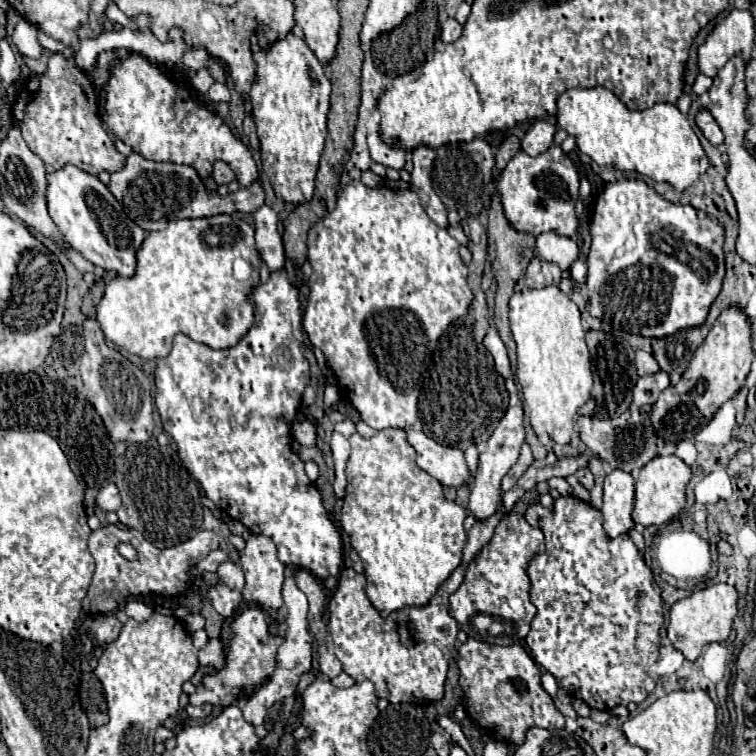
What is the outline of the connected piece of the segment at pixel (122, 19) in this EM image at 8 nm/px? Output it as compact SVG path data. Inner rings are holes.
M109 3L107 5L107 11L105 11L105 15L111 19L111 21L115 21L115 23L119 23L119 25L123 25L123 27L131 27L131 29L137 29L135 27L135 23L115 5L115 3Z

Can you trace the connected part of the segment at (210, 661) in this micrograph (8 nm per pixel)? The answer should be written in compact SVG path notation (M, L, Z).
M209 639L207 645L199 651L199 663L209 665L213 669L219 669L219 667L223 667L223 661L225 661L225 653L223 653L221 641L219 639Z

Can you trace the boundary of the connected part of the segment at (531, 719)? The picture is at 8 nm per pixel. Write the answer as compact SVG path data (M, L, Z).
M467 639L459 647L459 685L465 693L467 715L481 727L513 745L523 743L525 731L539 725L545 729L561 729L565 717L555 709L553 699L541 687L541 671L521 645L487 645Z

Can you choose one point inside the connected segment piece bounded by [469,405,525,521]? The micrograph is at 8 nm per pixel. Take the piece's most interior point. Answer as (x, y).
(502, 451)

